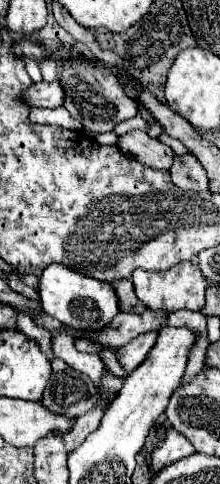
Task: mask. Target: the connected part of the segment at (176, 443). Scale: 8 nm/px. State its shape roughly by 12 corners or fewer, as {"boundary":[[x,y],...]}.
{"boundary":[[168,426],[152,452],[152,468],[164,468],[194,452],[188,438]]}

